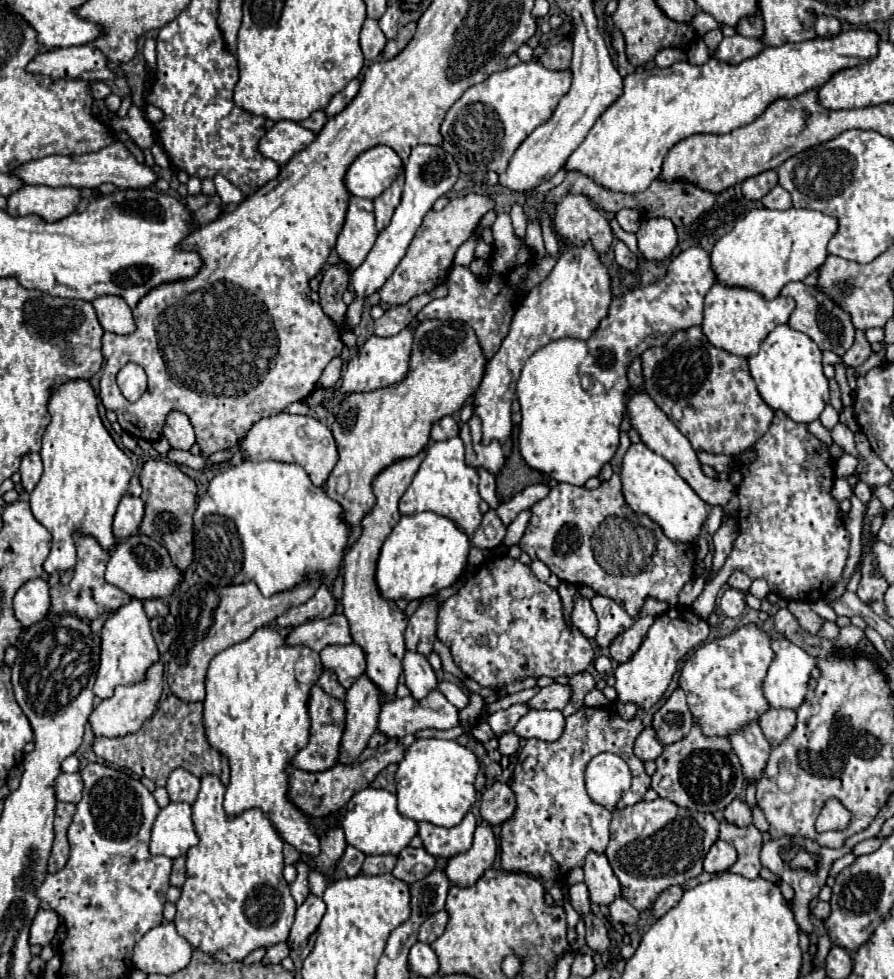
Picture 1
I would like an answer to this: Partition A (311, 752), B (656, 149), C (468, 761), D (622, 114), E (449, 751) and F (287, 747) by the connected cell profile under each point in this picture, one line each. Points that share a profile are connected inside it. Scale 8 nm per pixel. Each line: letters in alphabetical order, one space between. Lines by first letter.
A
B D
C E
F

